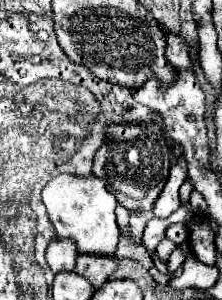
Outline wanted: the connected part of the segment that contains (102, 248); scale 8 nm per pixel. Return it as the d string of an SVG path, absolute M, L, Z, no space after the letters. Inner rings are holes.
M57 174L47 182L47 186L41 192L41 198L59 238L73 238L79 254L113 256L121 234L115 222L117 200L107 190L101 178L93 174L85 178L73 176L73 174Z

